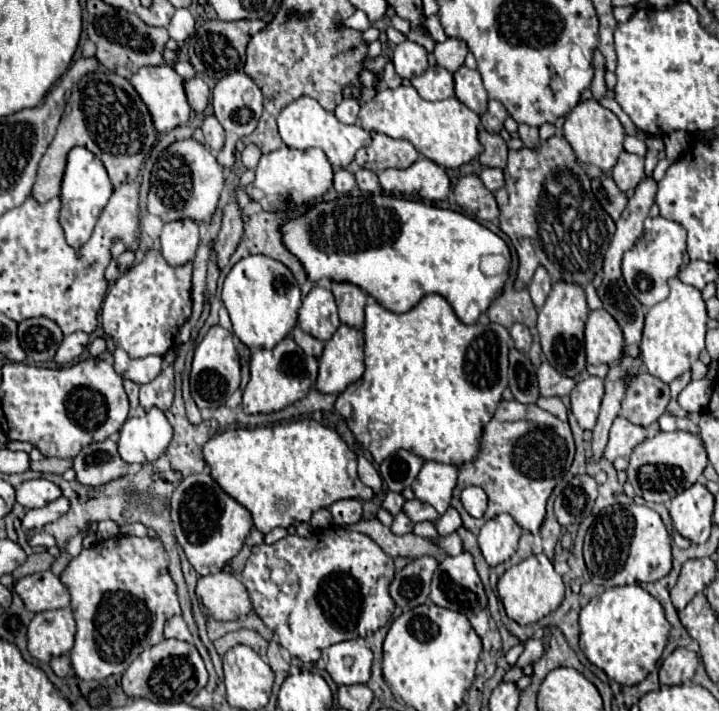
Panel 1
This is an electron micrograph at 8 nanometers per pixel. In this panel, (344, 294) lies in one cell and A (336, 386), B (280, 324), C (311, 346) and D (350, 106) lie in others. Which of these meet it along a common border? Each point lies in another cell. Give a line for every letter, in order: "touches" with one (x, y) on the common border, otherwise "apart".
A: touches (351, 325)
B: apart
C: apart
D: apart

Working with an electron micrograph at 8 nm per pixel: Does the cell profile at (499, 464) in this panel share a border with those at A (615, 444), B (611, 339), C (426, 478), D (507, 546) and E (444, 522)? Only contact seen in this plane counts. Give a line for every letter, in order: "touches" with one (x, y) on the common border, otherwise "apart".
A: apart
B: apart
C: touches (455, 485)
D: touches (498, 514)
E: touches (459, 514)

